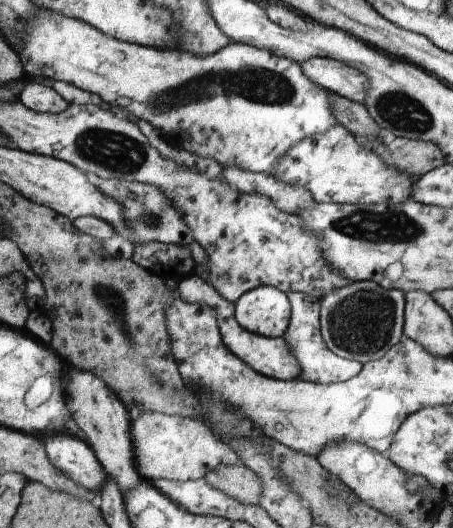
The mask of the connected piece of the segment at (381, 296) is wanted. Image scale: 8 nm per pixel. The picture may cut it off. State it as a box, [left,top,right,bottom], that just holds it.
[321,280,406,363]

